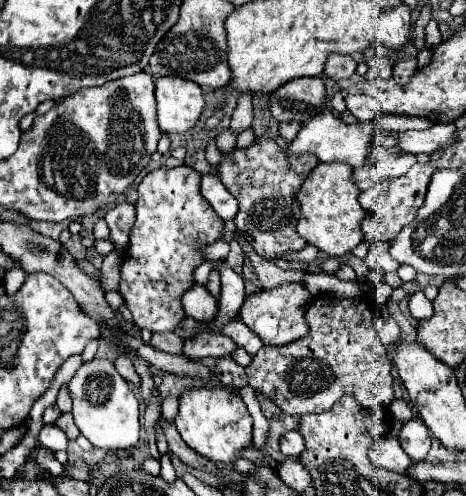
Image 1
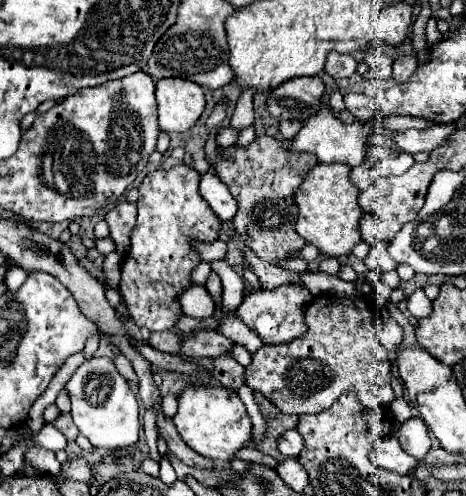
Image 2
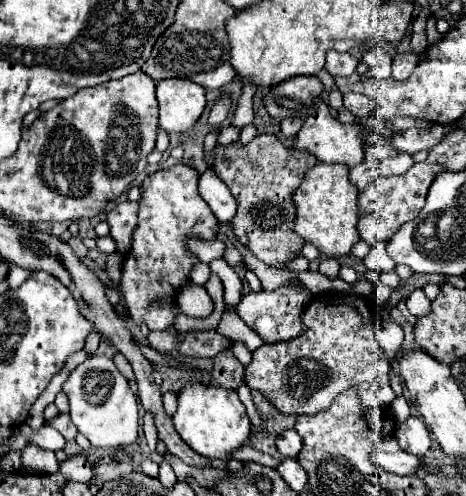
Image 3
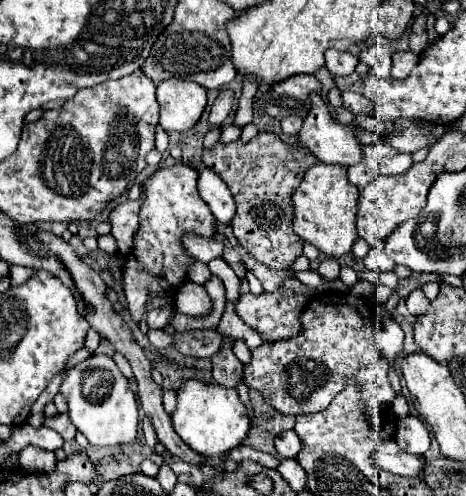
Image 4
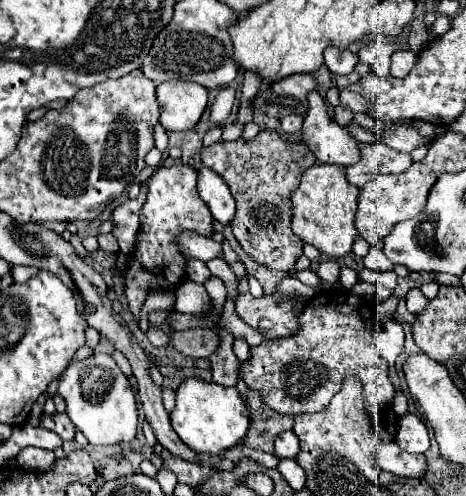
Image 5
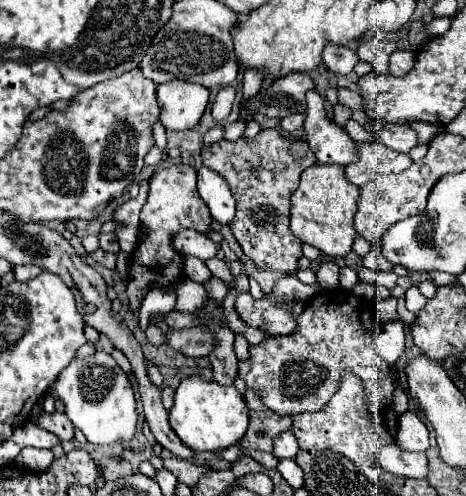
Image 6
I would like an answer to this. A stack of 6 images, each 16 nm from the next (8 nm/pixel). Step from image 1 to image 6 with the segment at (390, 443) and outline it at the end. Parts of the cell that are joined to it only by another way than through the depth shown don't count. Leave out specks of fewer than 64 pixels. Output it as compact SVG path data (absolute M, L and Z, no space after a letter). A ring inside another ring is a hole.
M396 444L384 446L378 454L378 462L384 470L408 478L426 478L428 476L428 458L424 452L406 452Z

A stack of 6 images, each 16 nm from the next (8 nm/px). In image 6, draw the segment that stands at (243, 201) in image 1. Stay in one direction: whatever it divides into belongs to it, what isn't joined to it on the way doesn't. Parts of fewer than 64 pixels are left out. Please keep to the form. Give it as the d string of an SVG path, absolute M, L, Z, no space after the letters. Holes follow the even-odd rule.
M268 128L260 130L254 138L240 138L236 142L220 140L204 146L202 164L226 178L232 196L236 198L236 218L230 228L244 254L258 268L296 274L298 260L302 258L302 242L292 236L288 228L290 196L298 188L302 170L316 164L306 140L292 140L282 136L276 128Z

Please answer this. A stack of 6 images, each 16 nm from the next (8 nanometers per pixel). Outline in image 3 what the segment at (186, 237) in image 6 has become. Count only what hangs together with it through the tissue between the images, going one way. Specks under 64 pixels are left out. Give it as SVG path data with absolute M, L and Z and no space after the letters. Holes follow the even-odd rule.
M188 236L186 246L202 262L210 262L214 258L220 258L224 254L224 248L226 248L224 242L220 242L220 240L202 240L196 236Z

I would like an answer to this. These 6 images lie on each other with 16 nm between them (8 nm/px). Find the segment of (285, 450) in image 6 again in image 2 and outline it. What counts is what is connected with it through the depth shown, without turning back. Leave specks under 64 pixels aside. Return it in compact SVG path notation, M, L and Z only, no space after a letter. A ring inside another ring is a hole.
M296 430L284 432L284 436L280 436L280 440L278 440L278 450L286 458L296 458L302 448L304 448L304 440Z

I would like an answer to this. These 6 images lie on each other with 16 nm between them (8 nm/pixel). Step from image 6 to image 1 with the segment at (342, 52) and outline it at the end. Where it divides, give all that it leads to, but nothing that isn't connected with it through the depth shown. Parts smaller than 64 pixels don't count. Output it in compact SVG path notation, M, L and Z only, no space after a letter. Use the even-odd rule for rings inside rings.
M332 52L326 60L326 68L324 74L330 76L332 80L340 80L340 78L350 78L356 70L356 60L352 56L342 56Z

